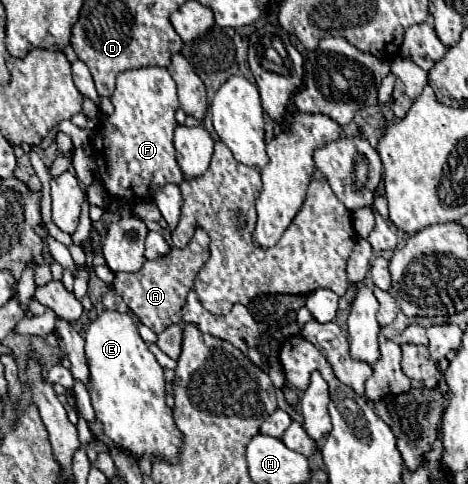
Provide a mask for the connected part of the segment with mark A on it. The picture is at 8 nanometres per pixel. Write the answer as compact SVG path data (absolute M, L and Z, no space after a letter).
M196 226L194 236L186 248L172 246L172 250L166 256L156 258L156 260L146 260L140 272L116 274L114 290L122 296L122 300L128 304L132 314L142 324L146 324L156 334L160 334L170 324L182 322L182 304L186 300L188 290L192 288L192 282L198 270L208 260L208 244L210 244L208 234L200 226Z

